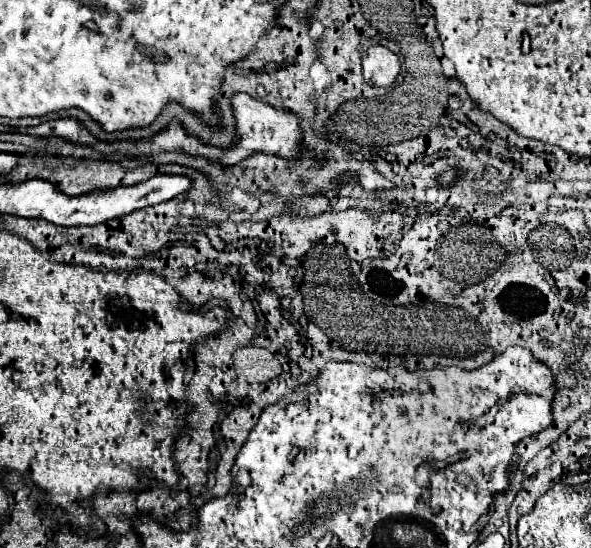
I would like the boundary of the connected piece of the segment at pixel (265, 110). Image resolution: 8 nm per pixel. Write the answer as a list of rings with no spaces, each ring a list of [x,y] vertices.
[[[235,93],[231,97],[231,109],[233,109],[235,121],[247,121],[247,153],[265,151],[265,153],[275,153],[285,159],[297,157],[299,143],[301,143],[301,131],[299,131],[299,121],[295,115],[283,113],[247,93]]]

